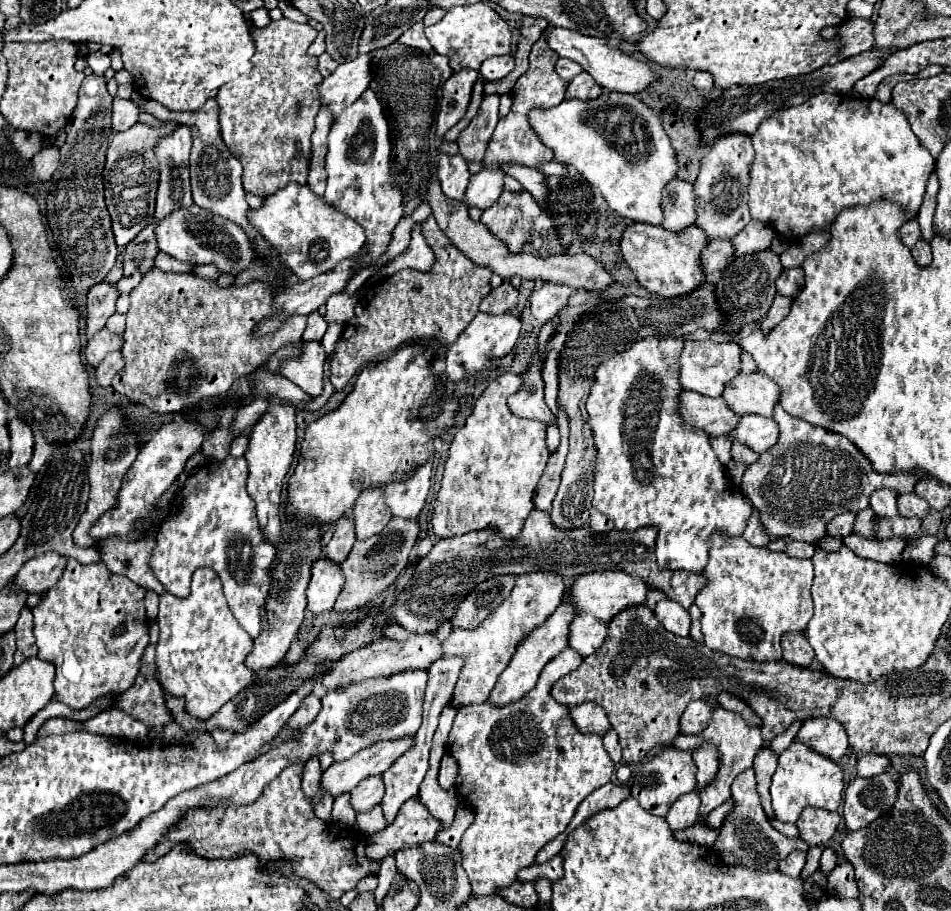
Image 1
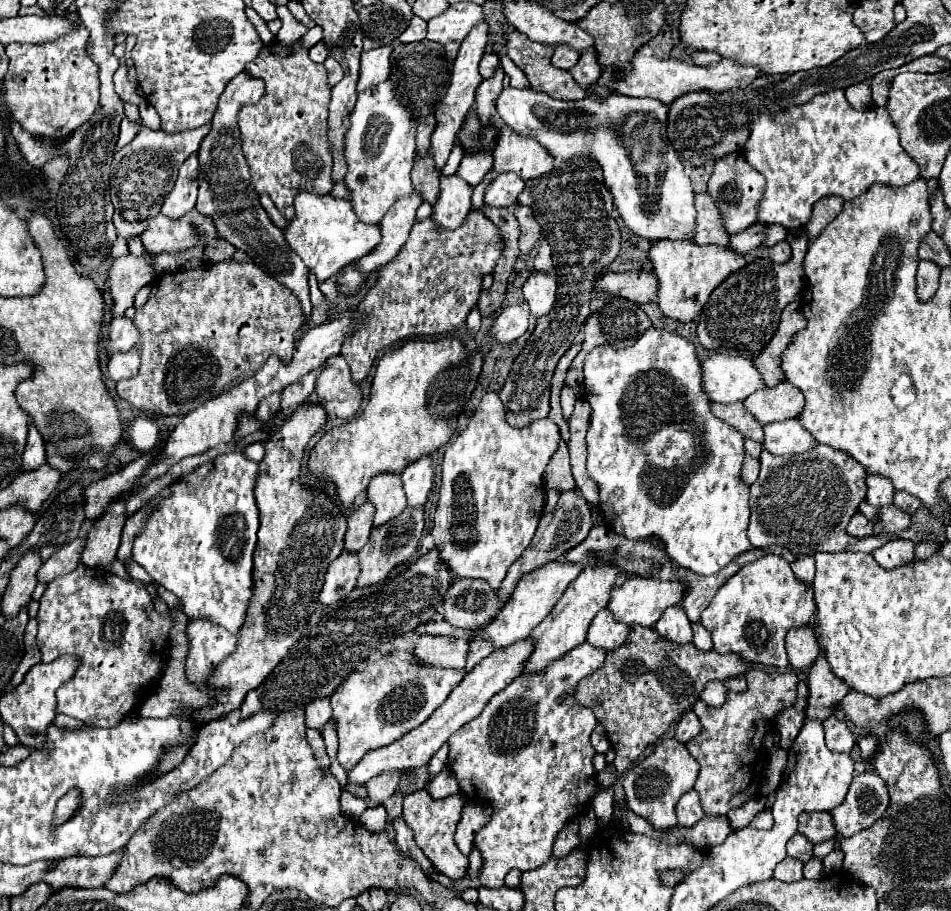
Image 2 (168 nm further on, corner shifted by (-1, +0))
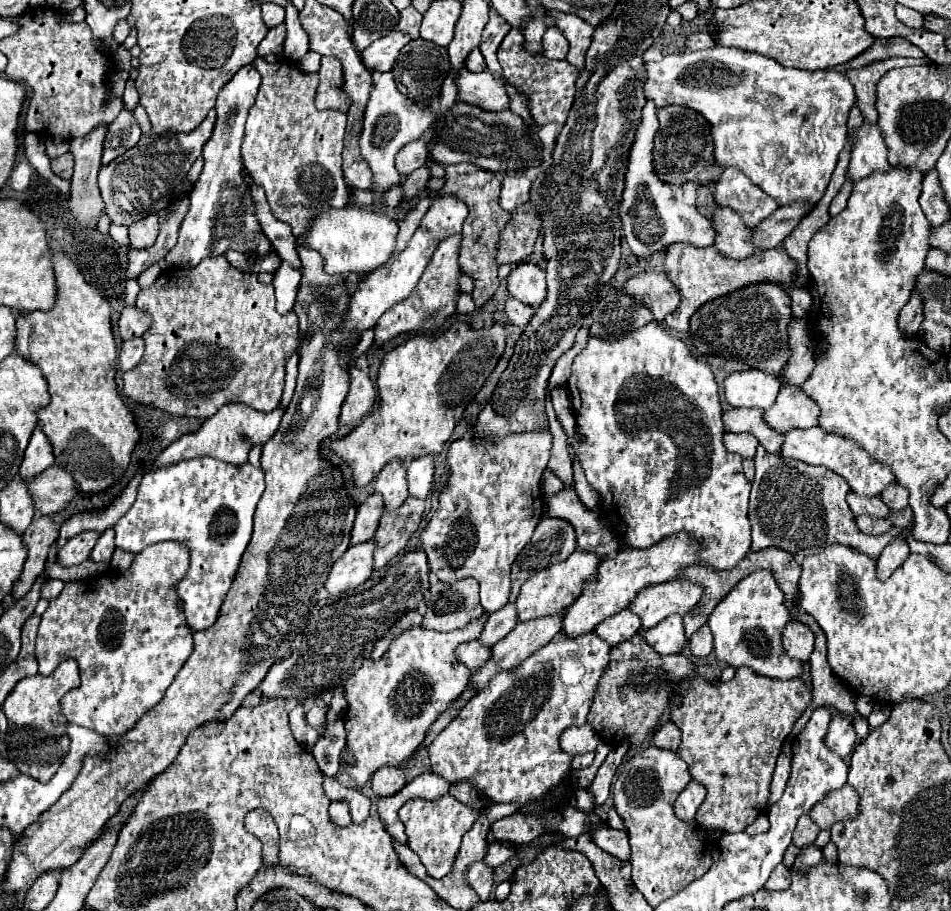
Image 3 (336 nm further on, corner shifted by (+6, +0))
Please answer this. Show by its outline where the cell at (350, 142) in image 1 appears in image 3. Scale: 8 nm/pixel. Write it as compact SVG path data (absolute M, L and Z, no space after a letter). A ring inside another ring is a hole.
M373 73L373 91L365 109L365 127L361 135L361 153L373 171L375 185L369 189L373 195L383 195L393 185L401 183L401 175L395 169L395 155L399 149L419 139L435 121L435 113L429 107L419 107L411 99L399 93L393 73Z

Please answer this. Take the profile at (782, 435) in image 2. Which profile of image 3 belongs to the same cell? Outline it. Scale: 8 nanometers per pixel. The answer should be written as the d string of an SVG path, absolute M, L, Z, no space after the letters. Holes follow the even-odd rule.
M819 427L805 429L805 431L801 431L801 429L787 431L781 455L791 457L791 459L799 459L799 461L803 461L807 465L823 465L823 467L835 471L859 495L881 495L881 491L889 483L895 481L893 471L887 469L883 463L879 463L875 457L871 457L859 443L855 443L853 439L849 439L845 435L827 433L827 431L819 429Z

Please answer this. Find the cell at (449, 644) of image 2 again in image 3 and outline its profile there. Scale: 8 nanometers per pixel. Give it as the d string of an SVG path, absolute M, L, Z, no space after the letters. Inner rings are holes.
M469 641L457 647L457 659L467 665L471 671L483 667L483 663L487 663L487 659L491 659L491 647L479 643L479 641Z

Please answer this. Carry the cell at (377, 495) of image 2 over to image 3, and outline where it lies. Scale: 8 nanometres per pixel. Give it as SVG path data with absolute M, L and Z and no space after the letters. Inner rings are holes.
M399 459L387 463L387 467L383 467L383 471L375 479L375 491L383 495L387 511L401 507L403 501L409 497L405 463Z

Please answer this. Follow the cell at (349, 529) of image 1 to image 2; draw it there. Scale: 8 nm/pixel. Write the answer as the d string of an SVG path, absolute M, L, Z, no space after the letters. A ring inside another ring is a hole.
M368 501L356 507L356 511L348 519L348 529L344 535L344 551L358 553L366 545L372 529L372 515L374 515L374 507Z

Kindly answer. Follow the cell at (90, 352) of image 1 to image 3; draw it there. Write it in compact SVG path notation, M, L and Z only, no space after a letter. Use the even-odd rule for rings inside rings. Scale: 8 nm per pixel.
M127 305L119 317L119 335L123 341L135 339L141 337L149 325L151 317L145 311L139 311L135 305Z

